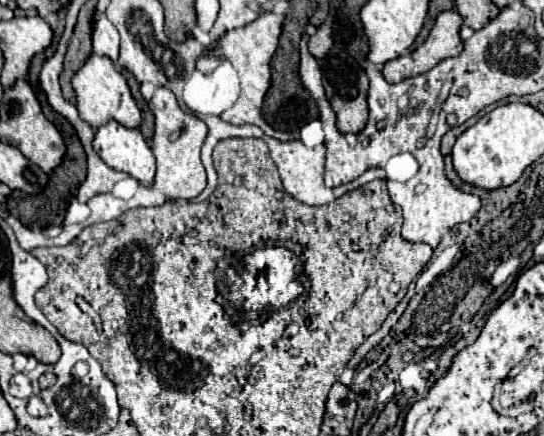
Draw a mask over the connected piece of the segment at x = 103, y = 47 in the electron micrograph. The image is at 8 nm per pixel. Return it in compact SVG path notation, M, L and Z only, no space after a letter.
M99 17L95 23L93 53L109 57L111 61L117 61L117 57L119 57L119 33L107 17Z

